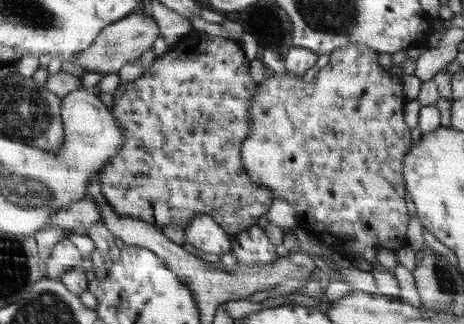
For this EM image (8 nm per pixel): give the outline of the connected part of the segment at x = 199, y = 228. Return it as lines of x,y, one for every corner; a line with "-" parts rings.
199,215
185,227
185,241
208,254
223,256
231,251
226,230
209,215

